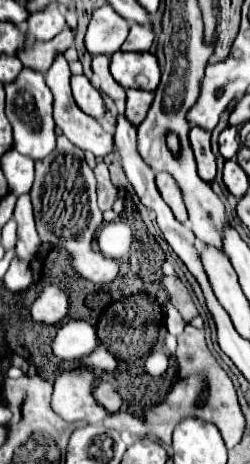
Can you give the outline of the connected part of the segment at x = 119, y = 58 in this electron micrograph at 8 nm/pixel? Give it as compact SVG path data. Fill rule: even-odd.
M115 51L111 57L111 75L125 89L155 91L161 81L161 65L153 53Z

